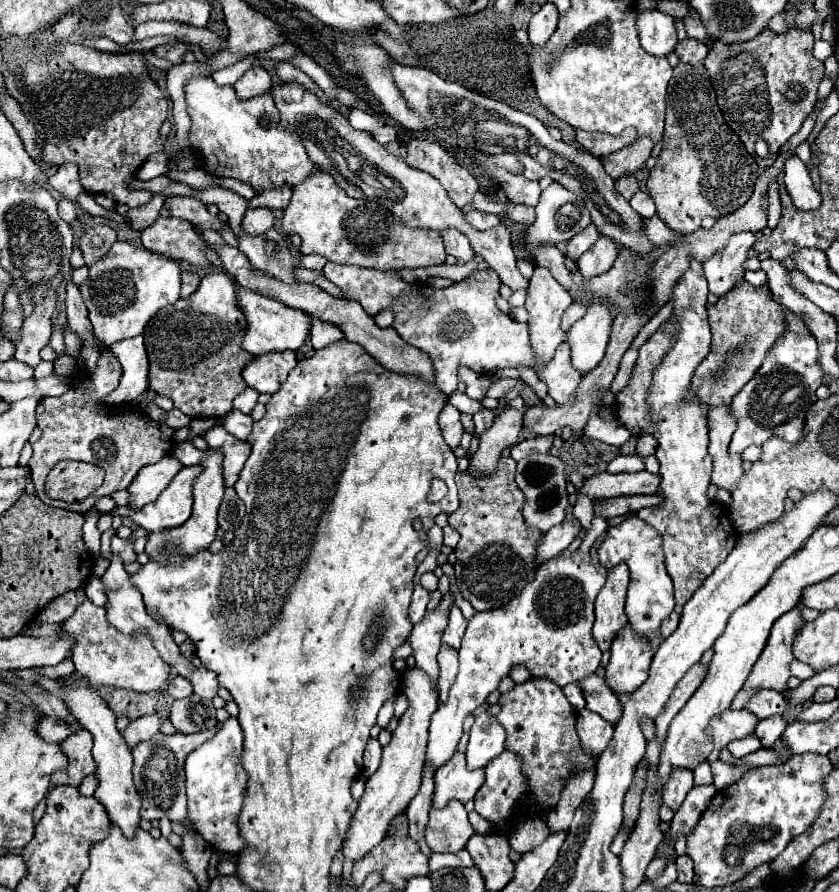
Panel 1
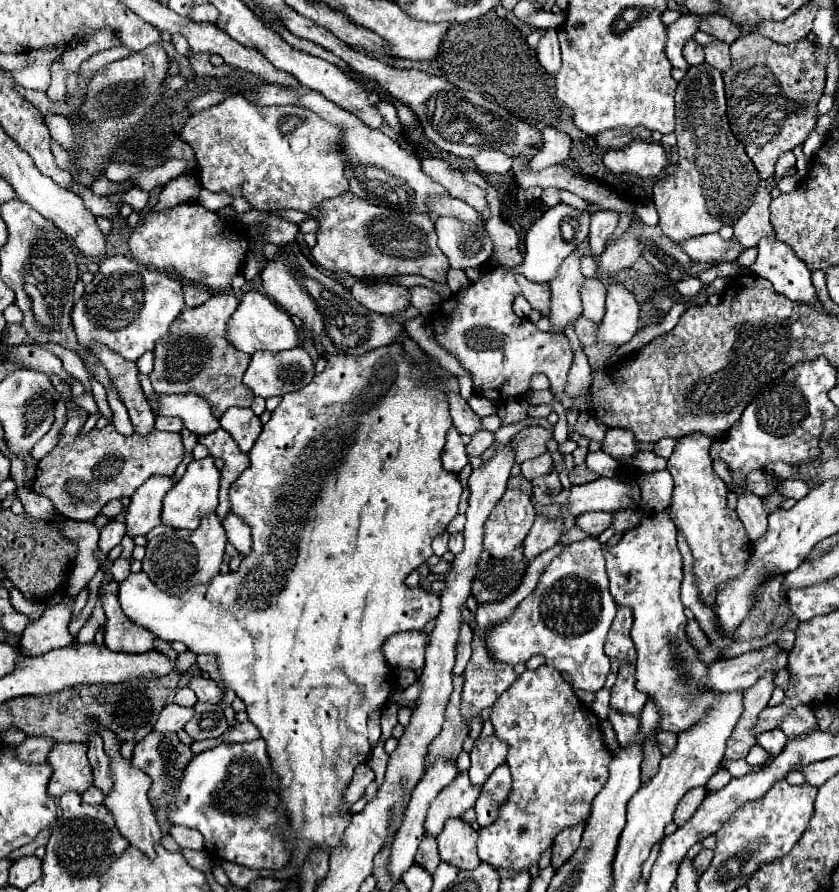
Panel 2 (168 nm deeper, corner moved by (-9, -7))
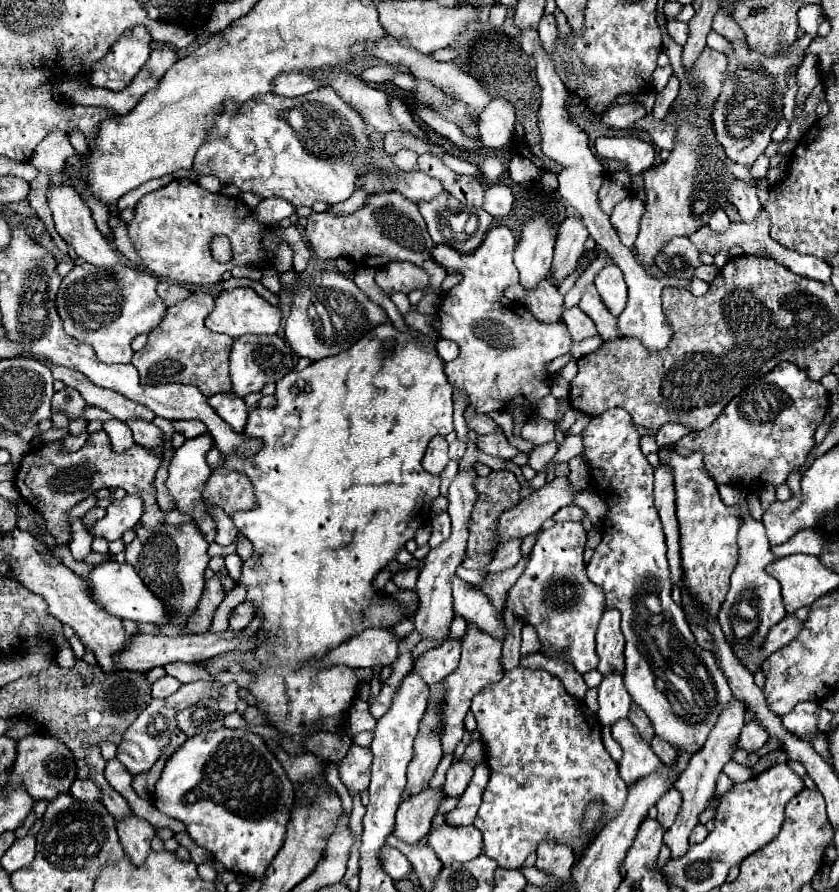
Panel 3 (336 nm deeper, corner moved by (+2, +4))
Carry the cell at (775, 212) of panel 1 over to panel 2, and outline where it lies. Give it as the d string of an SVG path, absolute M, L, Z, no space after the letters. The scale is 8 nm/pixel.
M787 151L787 153L783 153L783 155L779 157L779 161L777 161L777 169L775 169L775 175L781 177L781 175L785 173L785 169L789 169L789 167L795 167L793 151Z

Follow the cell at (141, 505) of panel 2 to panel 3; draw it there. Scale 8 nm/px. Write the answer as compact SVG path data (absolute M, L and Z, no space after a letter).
M126 494L122 500L112 500L112 504L106 508L106 516L98 520L92 528L92 536L102 536L108 542L122 538L124 530L136 526L140 522L140 516L144 514L144 502L140 500L140 494Z

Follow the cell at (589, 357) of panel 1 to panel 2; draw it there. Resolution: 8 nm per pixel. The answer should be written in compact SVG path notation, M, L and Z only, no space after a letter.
M623 283L607 287L607 313L599 325L599 343L621 345L639 329L639 303Z

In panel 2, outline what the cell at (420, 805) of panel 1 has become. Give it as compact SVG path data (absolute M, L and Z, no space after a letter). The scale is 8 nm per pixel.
M425 837L417 849L417 855L415 855L415 863L419 867L423 867L425 871L429 871L431 875L435 873L435 869L439 867L441 863L441 857L439 857L439 851L437 851L437 841L433 837Z

